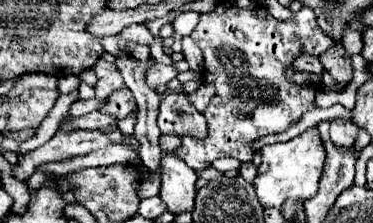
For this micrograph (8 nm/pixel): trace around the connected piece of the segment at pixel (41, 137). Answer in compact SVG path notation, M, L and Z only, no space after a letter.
M73 93L73 95L61 95L61 97L57 99L55 107L49 111L49 115L47 115L47 117L43 119L43 123L37 127L35 135L33 135L31 139L27 139L17 153L25 153L25 151L35 149L35 147L41 145L41 143L47 143L47 141L59 131L59 123L61 123L61 119L63 119L63 115L67 113L69 105L71 105L75 99L77 99L77 93Z

